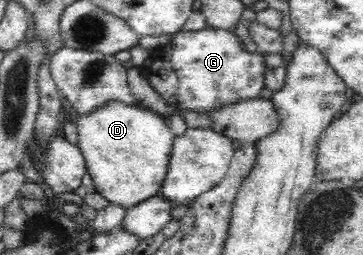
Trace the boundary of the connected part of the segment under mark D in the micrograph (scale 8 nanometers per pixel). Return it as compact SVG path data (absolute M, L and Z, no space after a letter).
M109 102L101 110L79 116L76 124L78 149L84 158L96 192L127 211L145 199L159 195L166 178L172 152L170 125L153 111L123 102Z

